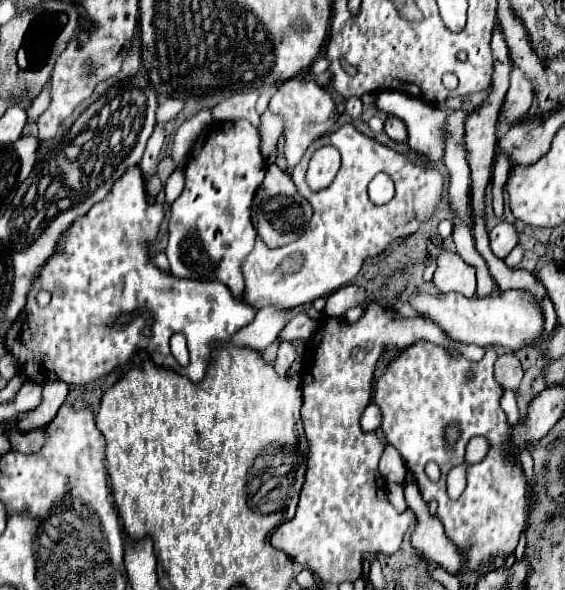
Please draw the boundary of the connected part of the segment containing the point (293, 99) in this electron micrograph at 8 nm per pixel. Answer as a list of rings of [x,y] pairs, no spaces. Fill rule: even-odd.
[[[291,78],[291,80],[283,82],[281,88],[275,92],[275,96],[271,98],[269,110],[285,120],[285,130],[283,130],[285,148],[283,148],[283,152],[285,152],[289,168],[295,168],[297,162],[301,160],[301,156],[305,154],[307,146],[313,140],[317,140],[319,136],[327,134],[337,120],[337,108],[335,108],[331,94],[325,88],[317,86],[313,80],[307,82],[307,80]]]

